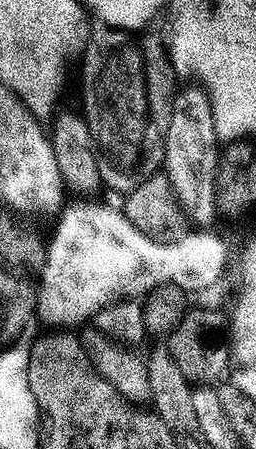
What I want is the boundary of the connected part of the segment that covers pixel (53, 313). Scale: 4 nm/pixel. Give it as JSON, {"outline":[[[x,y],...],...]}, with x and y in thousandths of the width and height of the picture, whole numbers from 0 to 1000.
{"outline":[[[301,452],[289,465],[258,463],[250,468],[254,479],[234,488],[215,528],[199,537],[203,552],[191,566],[176,572],[176,592],[160,599],[160,646],[148,641],[137,653],[137,697],[148,708],[160,706],[191,724],[254,724],[238,728],[285,728],[270,724],[313,726],[320,719],[313,715],[332,715],[344,710],[375,708],[379,699],[395,690],[422,686],[426,679],[453,679],[461,675],[484,673],[492,666],[551,666],[586,653],[605,639],[625,635],[680,635],[703,644],[719,644],[727,655],[758,657],[781,644],[816,644],[863,615],[879,608],[879,546],[844,528],[840,521],[816,519],[832,514],[754,514],[770,519],[727,517],[719,526],[703,532],[680,532],[668,537],[594,537],[574,523],[559,523],[559,514],[543,514],[504,490],[488,486],[484,472],[469,463],[438,465],[426,457],[355,457],[348,461],[332,452]]]}

